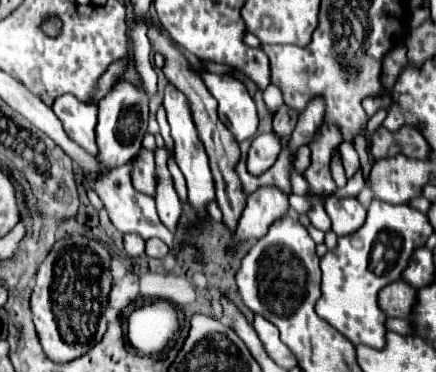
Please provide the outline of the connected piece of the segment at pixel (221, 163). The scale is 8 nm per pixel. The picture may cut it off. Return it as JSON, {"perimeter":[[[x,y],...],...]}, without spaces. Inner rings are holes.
{"perimeter":[[[151,25],[149,27],[149,41],[151,41],[151,47],[161,53],[165,57],[165,65],[163,65],[163,73],[167,77],[169,83],[173,83],[189,101],[189,107],[191,107],[191,115],[193,115],[193,121],[195,121],[195,127],[197,127],[197,133],[199,133],[199,139],[203,141],[205,145],[205,151],[209,155],[209,161],[211,161],[211,173],[213,173],[213,179],[215,179],[215,201],[223,213],[223,223],[225,227],[231,231],[231,235],[235,235],[235,229],[237,229],[237,223],[239,223],[239,217],[243,213],[243,207],[247,203],[247,197],[243,195],[243,185],[239,183],[239,177],[235,175],[235,163],[239,161],[239,145],[235,143],[233,135],[227,131],[227,127],[219,121],[217,117],[217,103],[215,103],[215,97],[207,91],[201,75],[189,65],[189,61],[183,57],[183,53],[179,51],[179,47],[173,45],[173,41],[169,37],[165,37],[161,33],[161,29],[157,25]]]}

